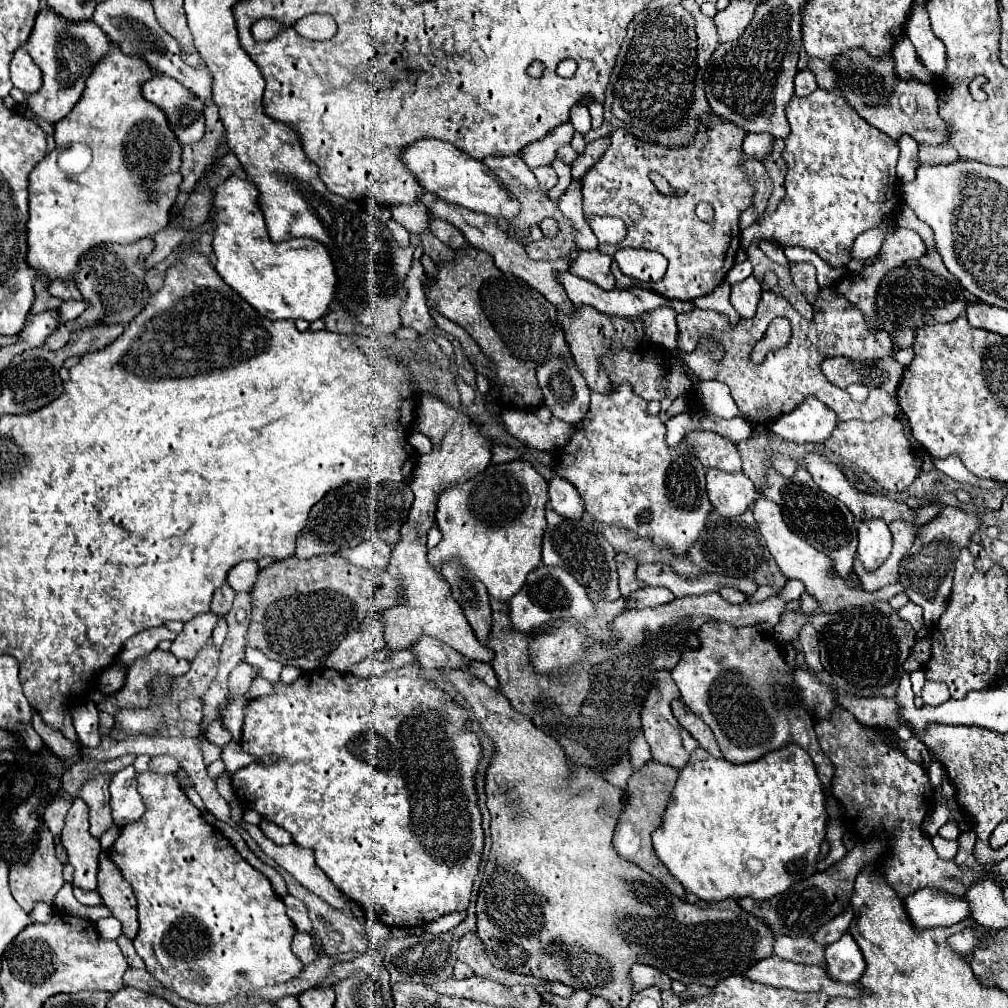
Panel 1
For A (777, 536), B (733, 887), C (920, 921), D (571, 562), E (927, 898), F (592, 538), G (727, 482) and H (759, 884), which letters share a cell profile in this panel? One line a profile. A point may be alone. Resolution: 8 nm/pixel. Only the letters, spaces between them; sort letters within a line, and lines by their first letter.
A
B H
C E
D F
G

